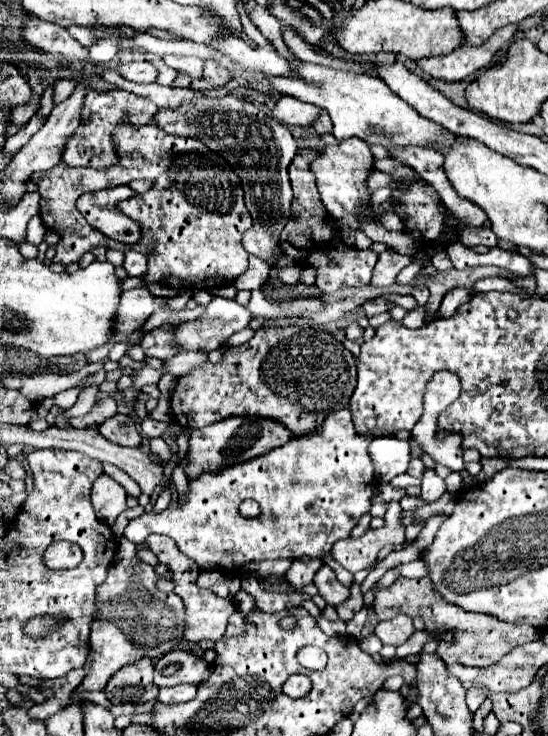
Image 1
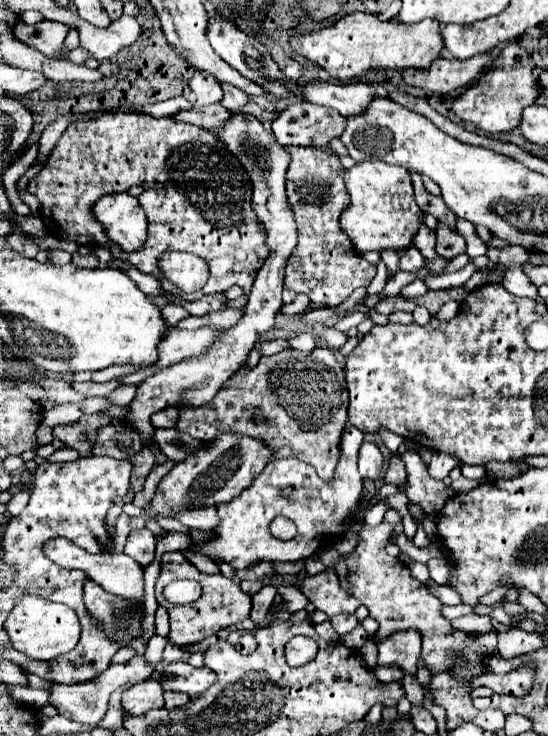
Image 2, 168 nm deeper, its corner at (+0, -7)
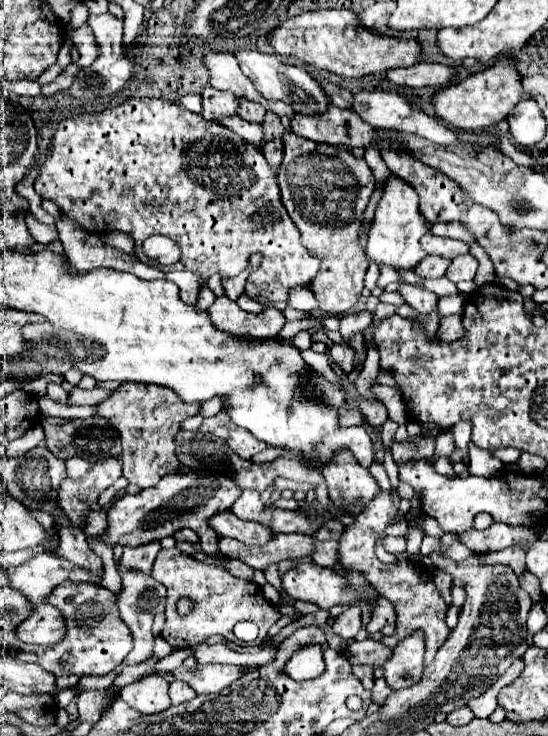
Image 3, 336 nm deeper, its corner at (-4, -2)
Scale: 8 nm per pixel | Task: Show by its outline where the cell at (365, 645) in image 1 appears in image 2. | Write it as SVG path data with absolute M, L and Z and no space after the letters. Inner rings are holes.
M375 667L375 677L379 683L393 683L401 679L401 671L397 671L395 667Z

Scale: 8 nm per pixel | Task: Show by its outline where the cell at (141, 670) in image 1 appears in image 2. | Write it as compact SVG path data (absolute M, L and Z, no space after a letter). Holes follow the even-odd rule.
M155 679L141 681L123 693L121 705L131 715L143 715L151 709L163 707L163 689Z

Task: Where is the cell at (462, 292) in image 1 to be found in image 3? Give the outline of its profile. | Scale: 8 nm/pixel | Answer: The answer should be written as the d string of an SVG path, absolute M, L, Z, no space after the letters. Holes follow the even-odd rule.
M451 314L451 316L443 316L441 318L441 326L439 326L439 338L443 338L445 342L457 340L463 336L461 332L461 314Z

